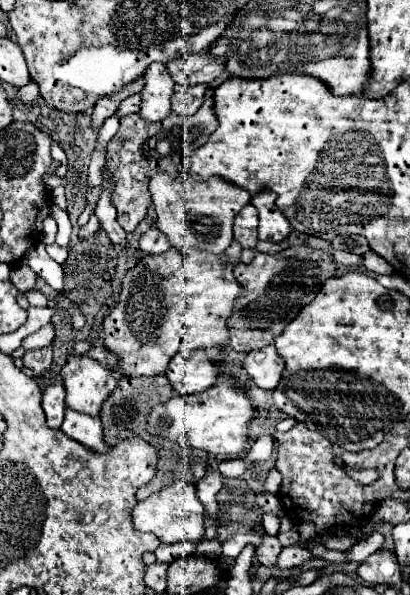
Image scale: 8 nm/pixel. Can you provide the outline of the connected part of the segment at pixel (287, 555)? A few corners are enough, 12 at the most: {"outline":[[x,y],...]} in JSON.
{"outline":[[289,545],[279,555],[281,569],[301,567],[313,553]]}

